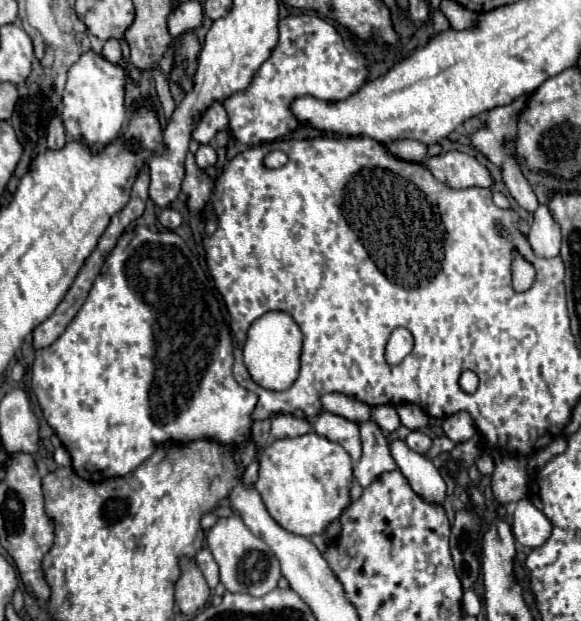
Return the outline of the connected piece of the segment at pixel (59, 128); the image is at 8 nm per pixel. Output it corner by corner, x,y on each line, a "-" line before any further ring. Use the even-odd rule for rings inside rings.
55,116
49,124
49,134
47,134
47,144
51,150
59,150
63,148
67,142
67,134
65,134
65,128
61,124
61,118

